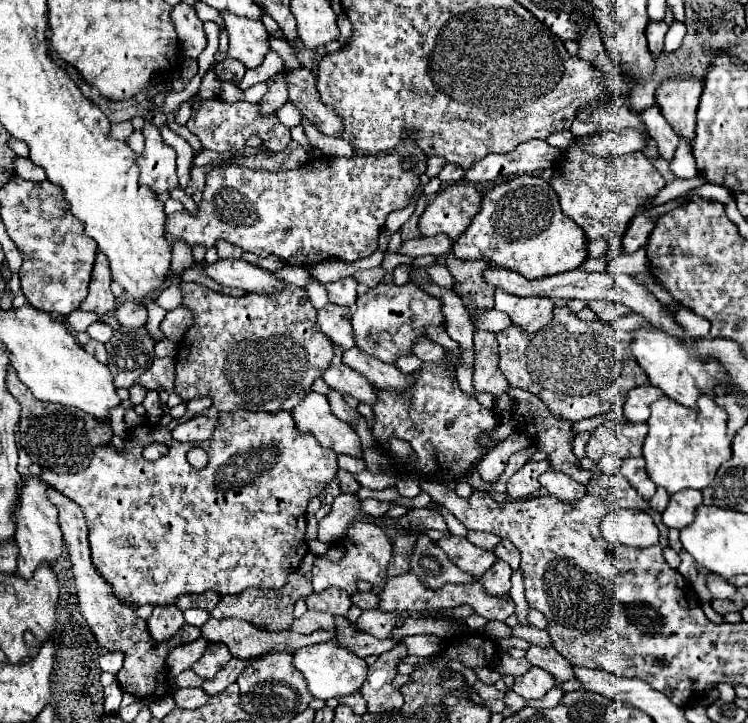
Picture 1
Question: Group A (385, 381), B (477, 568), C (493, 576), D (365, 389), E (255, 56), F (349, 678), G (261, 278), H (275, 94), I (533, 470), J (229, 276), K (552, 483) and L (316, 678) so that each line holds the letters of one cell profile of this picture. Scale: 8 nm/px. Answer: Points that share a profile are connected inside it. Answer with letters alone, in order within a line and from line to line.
A
B
C
D
E
F L
G J
H
I
K

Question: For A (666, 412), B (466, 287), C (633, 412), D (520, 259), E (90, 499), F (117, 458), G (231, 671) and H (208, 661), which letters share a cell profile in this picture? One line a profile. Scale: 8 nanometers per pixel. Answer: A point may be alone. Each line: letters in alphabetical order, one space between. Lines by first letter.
A
B
C
D
E F
G
H

